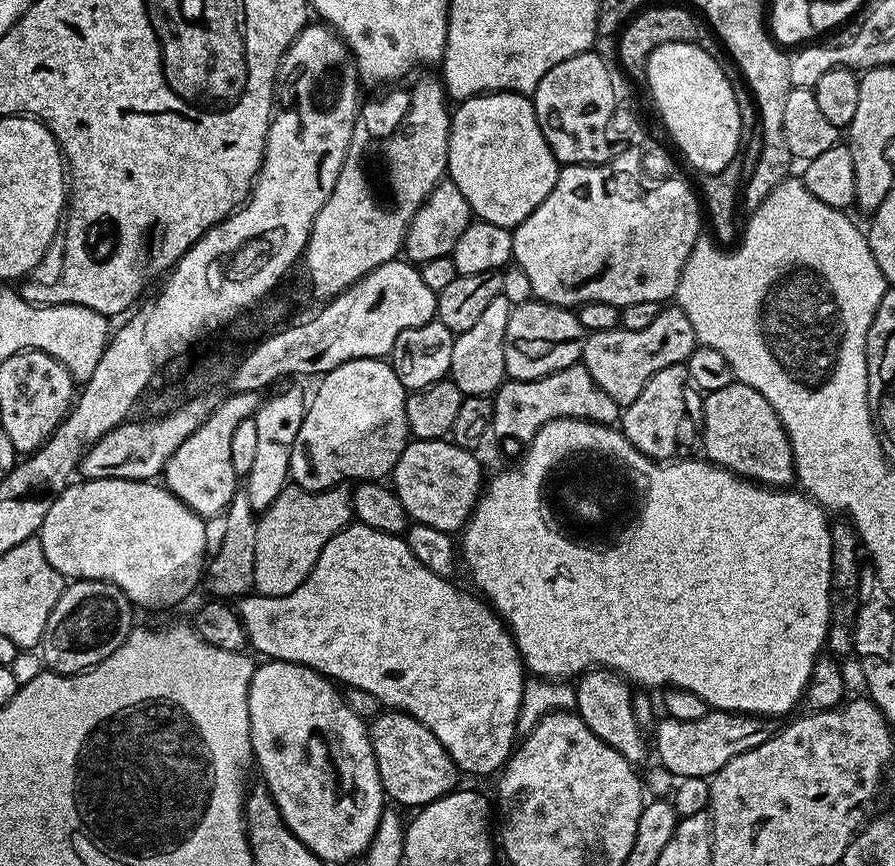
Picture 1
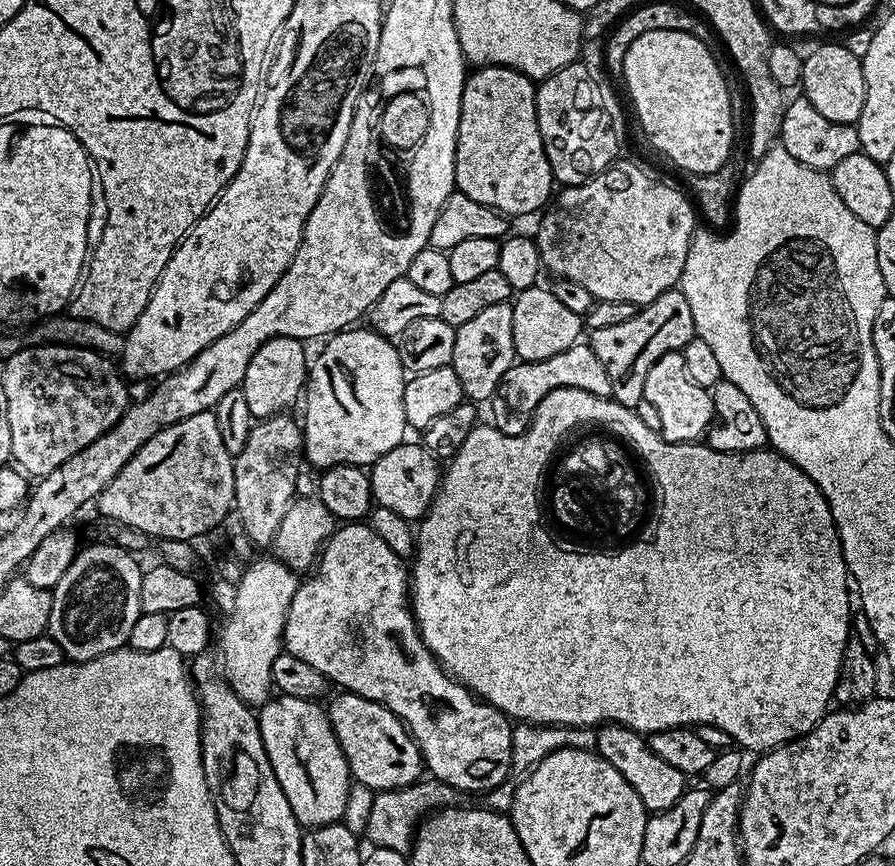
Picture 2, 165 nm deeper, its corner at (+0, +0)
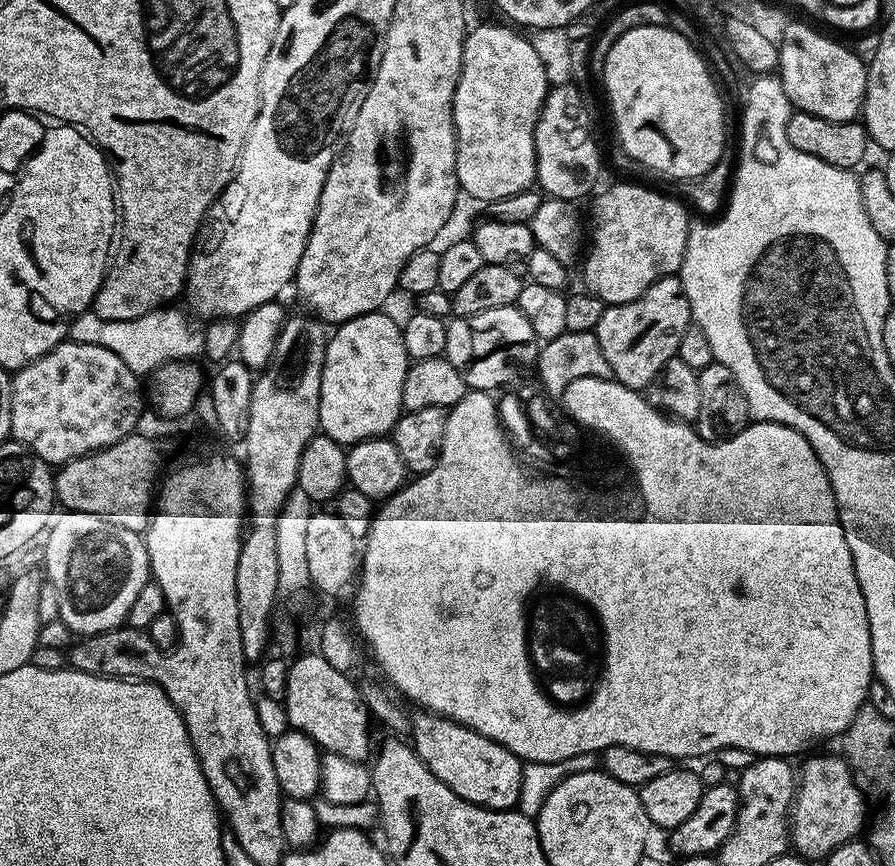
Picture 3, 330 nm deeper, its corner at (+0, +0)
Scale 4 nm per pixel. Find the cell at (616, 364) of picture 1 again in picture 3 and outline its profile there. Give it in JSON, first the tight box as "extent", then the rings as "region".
{"extent":[595,275,691,393],"region":[[[679,275],[664,276],[630,302],[607,305],[595,333],[606,362],[610,362],[612,379],[638,393],[651,389],[666,364],[675,357],[678,342],[682,342],[682,334],[686,334],[691,323],[690,302]]]}

